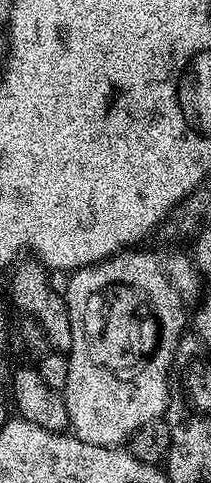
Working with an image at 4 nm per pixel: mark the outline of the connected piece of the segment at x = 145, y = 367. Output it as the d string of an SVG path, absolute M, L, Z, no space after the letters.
M131 247L122 253L116 253L115 256L107 258L105 261L99 261L96 265L87 265L84 269L74 270L68 279L68 289L65 294L67 302L67 314L69 323L73 331L73 343L69 354L69 379L65 387L61 390L63 402L67 408L67 420L69 422L70 432L85 443L94 445L105 445L108 447L123 447L130 442L131 437L145 423L160 420L167 412L167 399L169 396L169 374L171 372L171 360L175 354L175 348L180 337L175 331L175 313L171 307L165 309L163 319L159 313L159 285L165 285L165 267L173 261L173 251L163 251L163 253L154 253L151 249L144 247Z

